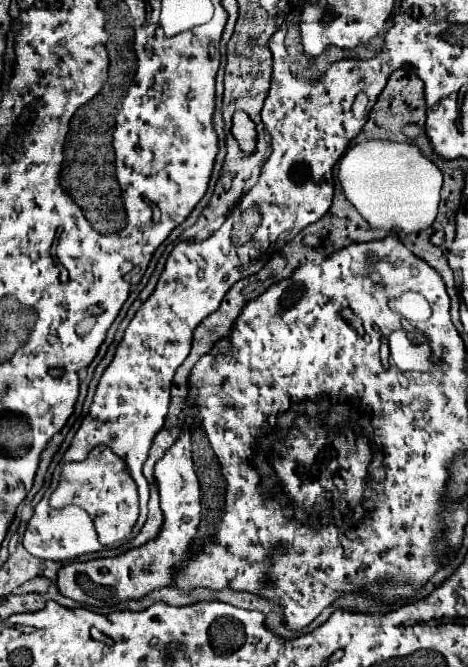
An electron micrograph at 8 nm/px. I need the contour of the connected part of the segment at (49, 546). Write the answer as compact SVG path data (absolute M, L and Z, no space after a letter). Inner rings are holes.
M44 494L44 498L34 508L34 514L24 532L24 540L22 540L24 548L32 552L32 556L38 556L44 560L56 560L56 562L66 562L82 554L98 552L100 542L96 538L96 530L94 530L94 524L90 522L90 516L88 514L62 514L62 510L54 510L48 506L48 498L50 496Z

